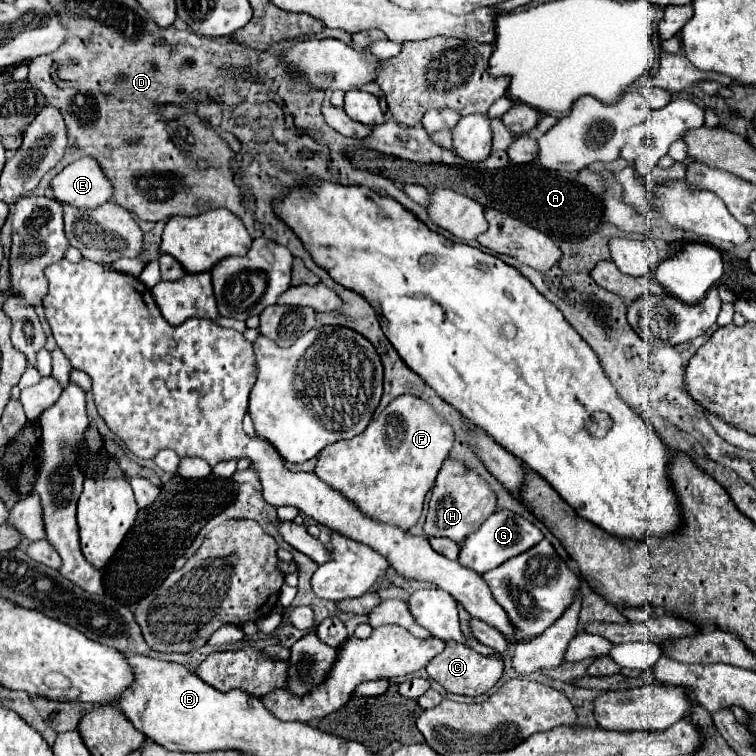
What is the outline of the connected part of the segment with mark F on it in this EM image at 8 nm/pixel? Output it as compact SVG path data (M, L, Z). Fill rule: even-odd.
M400 395L400 399L394 399L382 413L380 417L372 419L372 423L356 437L348 441L340 441L334 445L324 447L318 455L318 463L314 473L338 489L342 495L346 495L352 503L356 503L362 513L368 517L378 517L378 521L384 523L394 523L408 531L420 517L422 513L422 503L428 493L428 489L434 485L436 475L448 457L448 451L454 443L454 433L448 423L444 423L428 403L422 399L416 399L414 395Z

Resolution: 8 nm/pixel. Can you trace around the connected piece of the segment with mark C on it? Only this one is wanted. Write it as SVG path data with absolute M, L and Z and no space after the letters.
M446 641L446 649L426 665L428 675L436 683L440 683L448 693L470 695L470 697L484 695L490 687L494 687L496 681L502 677L502 669L504 669L502 659L484 657L484 655L476 653L474 649L470 649L468 645L458 643L458 641Z

